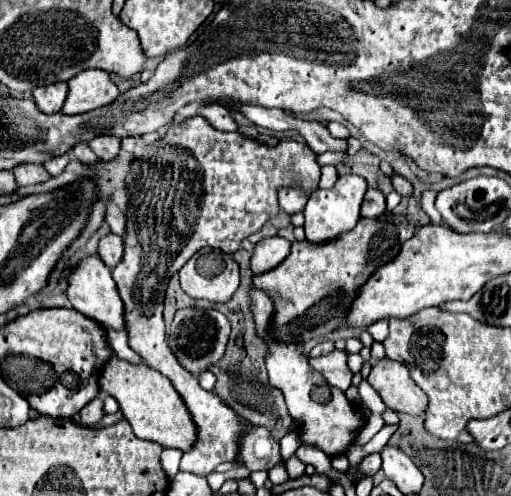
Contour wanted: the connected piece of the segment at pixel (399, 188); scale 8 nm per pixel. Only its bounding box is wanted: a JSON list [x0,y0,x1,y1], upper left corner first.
[390,172,412,196]

